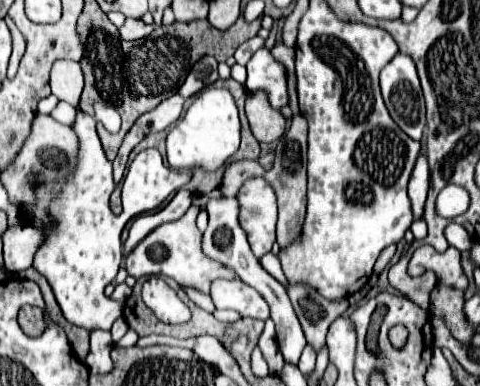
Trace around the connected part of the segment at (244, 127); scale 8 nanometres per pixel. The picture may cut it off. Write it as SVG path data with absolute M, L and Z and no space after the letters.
M235 100L237 108L239 108L239 118L241 118L241 148L235 154L235 160L257 160L259 158L259 142L255 140L255 136L251 134L243 104L245 100Z

